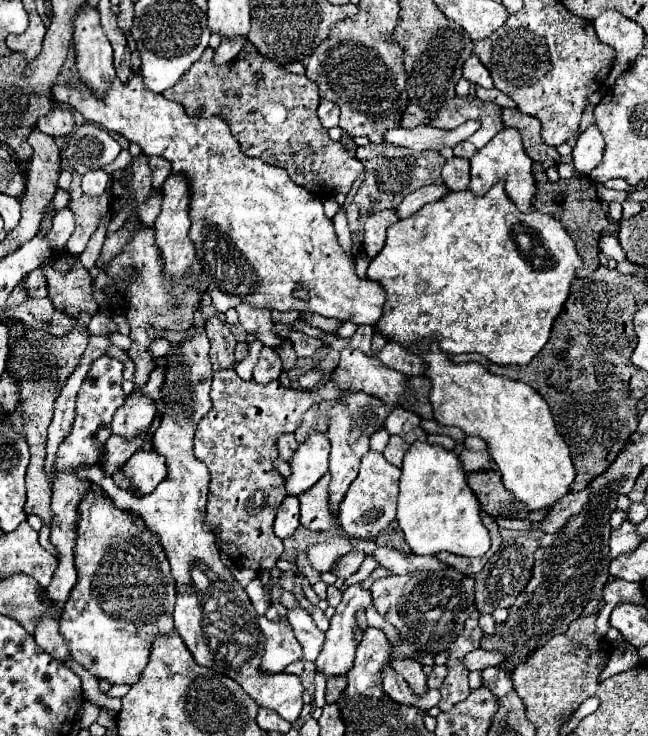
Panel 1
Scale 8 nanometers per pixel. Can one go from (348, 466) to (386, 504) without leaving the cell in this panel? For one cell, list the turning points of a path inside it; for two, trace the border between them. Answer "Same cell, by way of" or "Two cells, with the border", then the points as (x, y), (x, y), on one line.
Two cells, with the border (337, 517), (340, 515), (342, 500), (344, 500), (350, 484), (358, 476), (361, 457), (370, 449)

